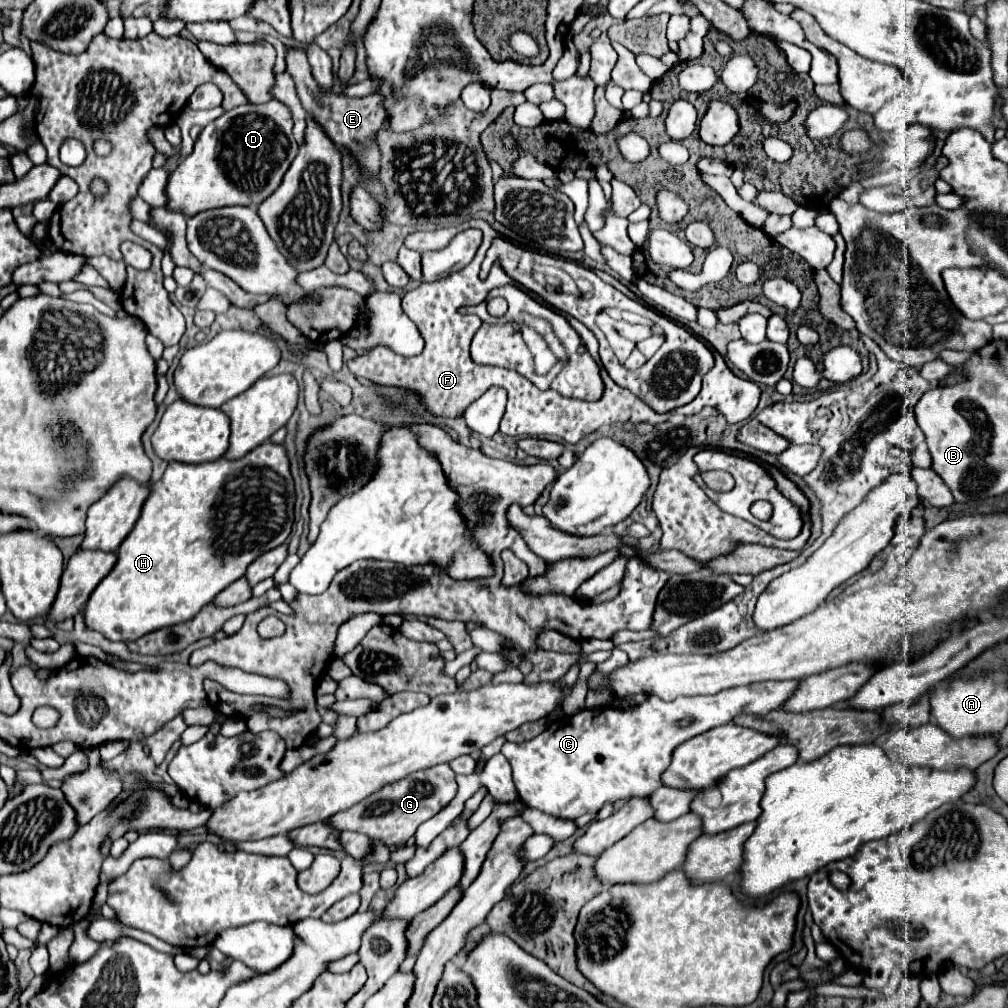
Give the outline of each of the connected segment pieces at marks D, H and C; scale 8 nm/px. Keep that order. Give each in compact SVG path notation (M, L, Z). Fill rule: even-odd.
M270 100L264 104L246 104L224 112L218 120L210 122L196 140L194 152L180 160L178 168L168 180L168 208L178 210L186 216L194 216L202 210L222 208L222 206L252 206L256 208L260 200L266 200L282 182L292 160L298 154L298 142L292 136L292 114L280 100Z
M264 442L238 460L220 458L204 464L170 462L162 480L152 486L152 494L134 530L118 548L116 566L96 586L86 604L88 628L102 632L108 640L126 642L138 640L158 628L190 620L228 584L244 576L252 560L284 544L292 532L294 502L296 490L290 474L290 460L282 444ZM234 478L238 478L238 494L226 490L226 484Z
M782 680L782 682L760 682L760 684L748 684L744 688L728 688L724 692L718 692L714 696L678 696L672 702L664 702L656 696L650 696L648 702L640 704L636 710L620 712L618 708L594 708L584 710L576 716L564 716L548 726L542 734L536 738L512 744L506 742L502 748L502 754L508 758L512 772L514 772L514 784L518 788L520 798L526 806L536 808L540 812L546 812L556 818L570 818L576 820L582 814L598 812L604 802L612 800L628 800L632 796L650 796L656 788L662 786L662 772L668 768L672 760L672 752L678 744L684 740L704 734L710 728L722 726L732 722L738 714L756 714L762 716L764 712L780 708L800 686L800 680Z

